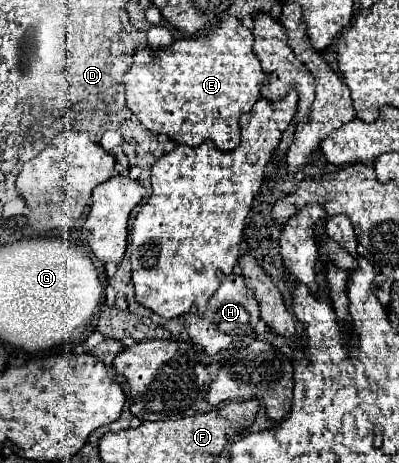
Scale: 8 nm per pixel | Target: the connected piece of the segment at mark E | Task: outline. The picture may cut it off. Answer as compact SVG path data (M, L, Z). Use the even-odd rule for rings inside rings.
M237 17L223 19L223 25L197 37L185 37L173 41L169 47L151 49L137 47L133 65L123 75L121 85L125 87L125 105L137 115L137 119L155 135L167 135L175 143L189 147L213 141L221 151L233 151L239 145L239 117L249 111L261 97L261 85L267 75L261 71L259 59L253 53L253 35L241 25Z

